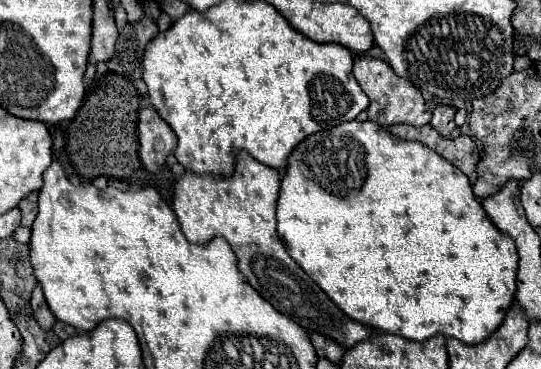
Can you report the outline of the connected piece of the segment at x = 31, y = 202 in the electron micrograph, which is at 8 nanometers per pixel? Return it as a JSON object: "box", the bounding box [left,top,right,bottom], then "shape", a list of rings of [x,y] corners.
{"box":[18,191,38,227],"shape":[[[32,191],[26,199],[22,199],[18,203],[18,207],[22,209],[22,225],[30,227],[36,219],[36,213],[38,213],[38,205],[36,205],[36,199],[38,199],[38,191]]]}

